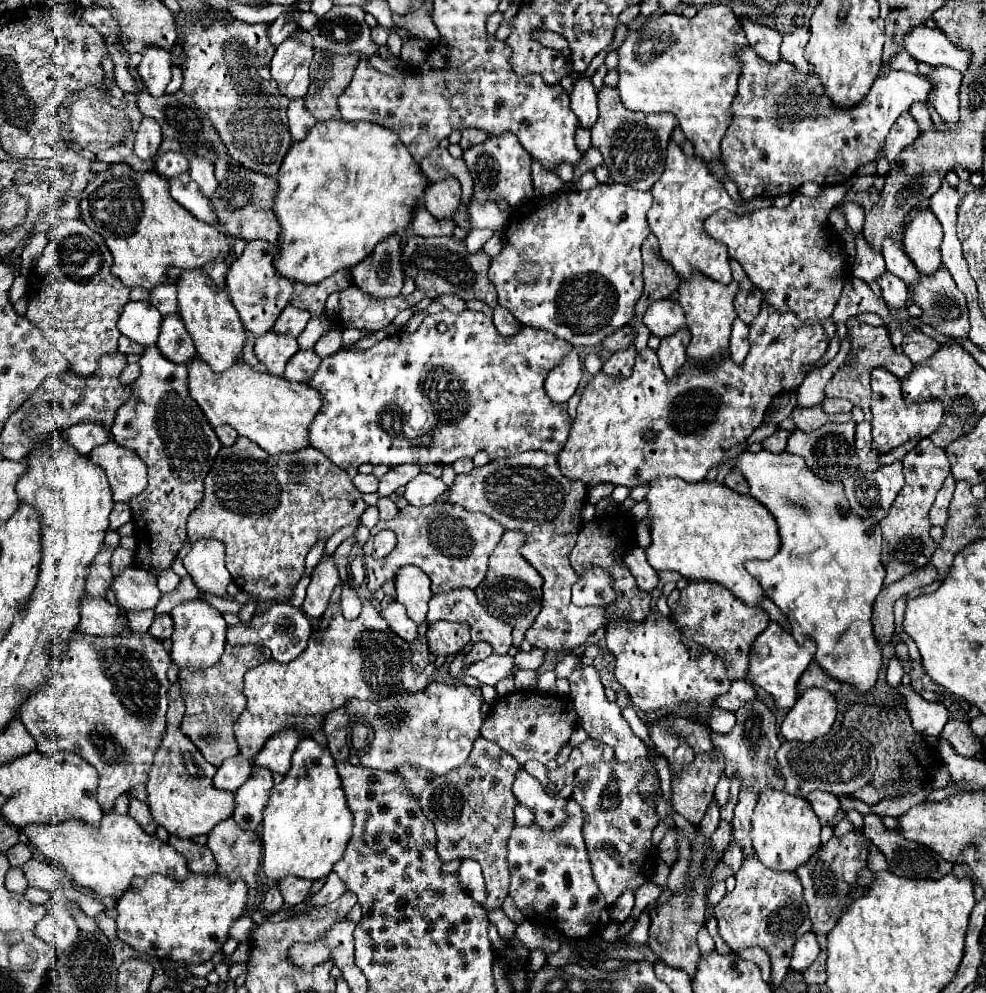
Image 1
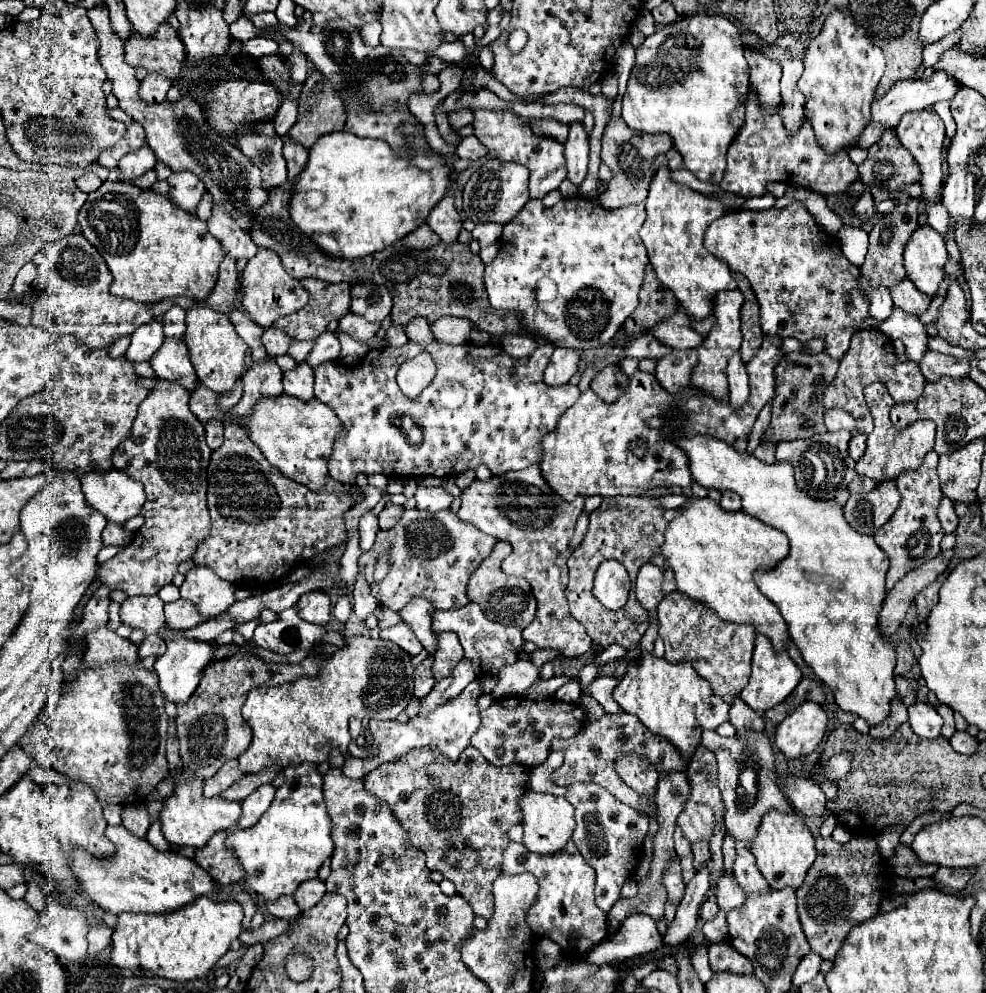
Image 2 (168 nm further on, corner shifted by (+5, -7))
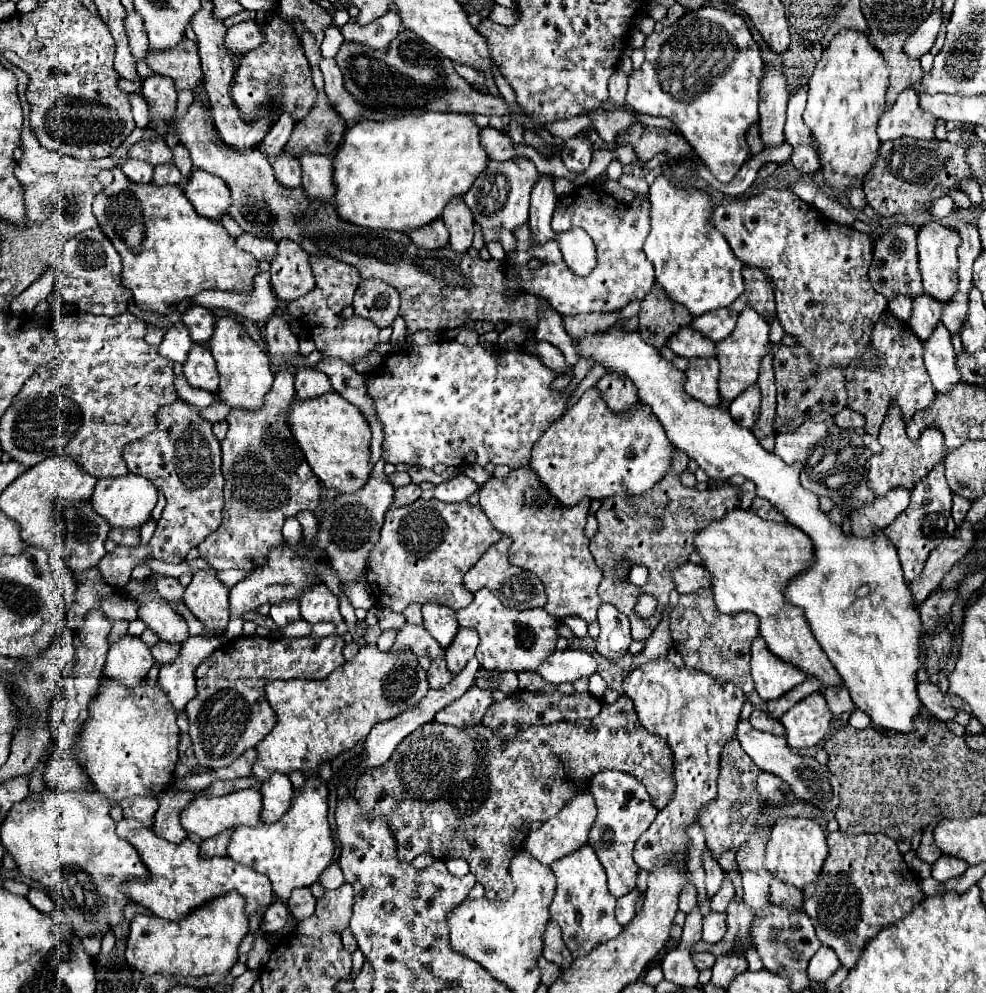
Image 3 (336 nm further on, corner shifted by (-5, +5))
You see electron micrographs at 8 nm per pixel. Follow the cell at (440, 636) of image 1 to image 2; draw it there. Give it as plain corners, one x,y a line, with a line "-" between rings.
439,632
437,634
437,650
433,654
433,676
441,680
449,676
453,666
463,658
463,648
455,632

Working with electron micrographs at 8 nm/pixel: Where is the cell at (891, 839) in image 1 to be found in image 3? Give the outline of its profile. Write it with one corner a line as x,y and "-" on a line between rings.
931,830
923,832
923,840
921,840
919,848
917,848
917,856
919,856
923,862
929,862
929,864
937,862
937,858
941,856
941,850
935,846
933,832
931,832

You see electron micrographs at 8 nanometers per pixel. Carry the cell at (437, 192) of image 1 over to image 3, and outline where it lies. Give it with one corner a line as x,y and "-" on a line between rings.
455,198
443,210
443,222
451,234
451,248
465,254
473,242
473,216
461,198

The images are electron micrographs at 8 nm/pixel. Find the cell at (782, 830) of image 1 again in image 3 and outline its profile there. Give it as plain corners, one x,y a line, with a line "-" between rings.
783,818
783,820
779,820
775,824
775,828
771,832
771,838
767,842
765,868
771,872
773,878
803,890
807,884
817,880
825,858
827,858
825,834
823,834
823,828
819,826
817,820
809,820
809,818

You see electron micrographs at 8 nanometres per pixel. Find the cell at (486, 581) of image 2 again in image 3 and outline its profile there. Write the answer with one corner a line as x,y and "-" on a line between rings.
501,536
501,540
493,546
489,546
485,550
485,554
479,558
479,562
463,576
463,586
469,590
469,592
477,592
481,588
489,588
505,606
509,608
519,608
519,610
525,610
525,608
537,608
537,606
545,606
547,604
547,596
545,596
545,590
543,590
543,584
541,580
523,570
523,568
517,568
513,566
509,560
507,560
507,550
511,546
511,538
507,536

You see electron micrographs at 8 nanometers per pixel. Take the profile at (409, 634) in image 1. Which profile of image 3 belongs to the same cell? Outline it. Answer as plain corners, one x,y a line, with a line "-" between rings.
405,624
397,632
397,640
389,648
389,652
399,652
399,650
411,650
415,656
429,656
431,660
445,654
445,650
437,644
437,640
433,640
423,626
415,624

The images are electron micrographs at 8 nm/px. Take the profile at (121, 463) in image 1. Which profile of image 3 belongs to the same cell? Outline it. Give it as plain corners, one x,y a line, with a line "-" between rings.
135,474
99,480
91,496
93,510
101,518
105,518
111,528
141,528
151,520
151,510
155,504
157,504
157,488
151,488
147,478

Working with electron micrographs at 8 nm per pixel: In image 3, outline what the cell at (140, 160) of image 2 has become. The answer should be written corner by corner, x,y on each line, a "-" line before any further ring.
135,158
127,160
127,162
121,166
121,170
123,170
123,174
125,174
131,182
135,182
135,184
147,184
147,182
151,182
151,176
153,176
151,164
143,164
141,160
135,160

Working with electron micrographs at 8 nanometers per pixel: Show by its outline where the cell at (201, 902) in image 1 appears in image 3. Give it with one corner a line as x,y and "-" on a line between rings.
237,892
215,898
205,906
193,910
179,922
163,920
159,916
137,914
131,920
127,938
127,964
143,974
171,974
171,976
209,976
229,972
239,958
239,944
249,932
243,898

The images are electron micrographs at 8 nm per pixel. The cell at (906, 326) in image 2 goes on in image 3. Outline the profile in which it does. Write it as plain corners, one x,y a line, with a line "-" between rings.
943,324
925,342
925,366
931,376
931,384
937,394
947,394
955,384
961,382
961,374
955,362
955,350
951,344
951,334

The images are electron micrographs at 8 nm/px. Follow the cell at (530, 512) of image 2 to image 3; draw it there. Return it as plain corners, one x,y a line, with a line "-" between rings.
529,468
511,470
507,478
491,478
481,486
479,496
481,510
491,524
501,534
513,538
509,562
541,578
549,598
545,610
559,620
565,616
579,616
587,622
597,620
597,608
601,604
597,586
603,576
595,566
589,552
589,538
583,532
589,514
589,500
581,500
571,508
559,506

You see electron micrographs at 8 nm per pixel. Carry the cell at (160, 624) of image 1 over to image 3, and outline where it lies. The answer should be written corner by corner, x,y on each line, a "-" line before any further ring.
159,642
157,646
151,648
153,658
155,658
155,662
157,662
159,666
165,666
165,664
173,662
173,660
179,656
179,650
181,650
181,646
177,646
177,644
167,644
167,642

